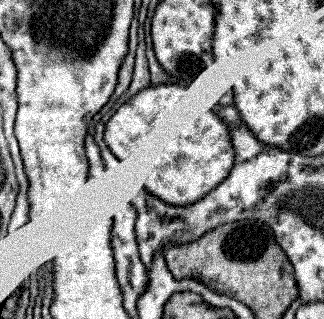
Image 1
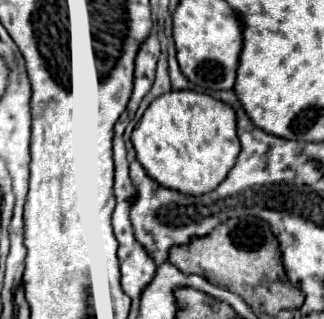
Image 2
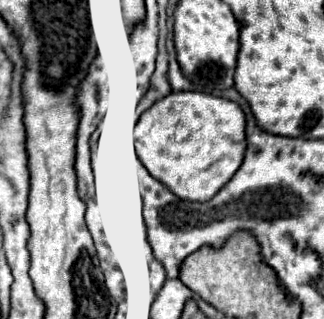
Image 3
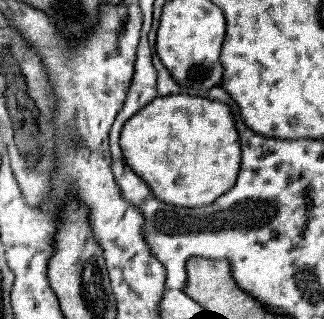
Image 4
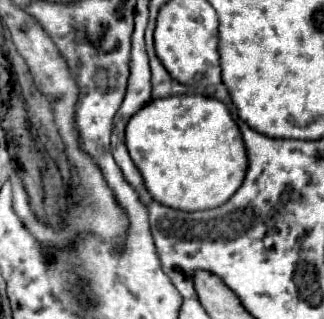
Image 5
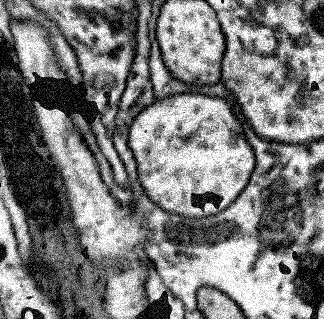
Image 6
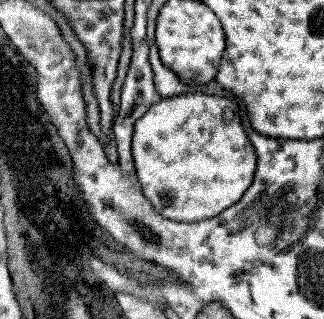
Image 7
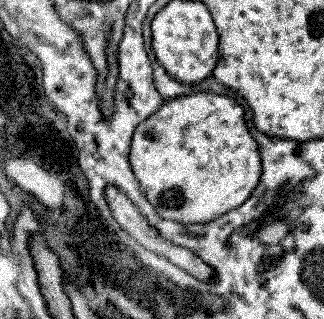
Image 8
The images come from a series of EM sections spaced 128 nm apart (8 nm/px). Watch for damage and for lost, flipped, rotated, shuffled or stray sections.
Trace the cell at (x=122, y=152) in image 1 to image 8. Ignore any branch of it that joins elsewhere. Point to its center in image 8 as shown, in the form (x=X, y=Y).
(x=195, y=160)

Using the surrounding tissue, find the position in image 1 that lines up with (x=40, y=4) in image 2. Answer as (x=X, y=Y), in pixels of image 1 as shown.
(x=38, y=0)

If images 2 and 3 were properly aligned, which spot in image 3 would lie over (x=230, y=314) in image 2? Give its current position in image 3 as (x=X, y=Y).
(x=226, y=315)

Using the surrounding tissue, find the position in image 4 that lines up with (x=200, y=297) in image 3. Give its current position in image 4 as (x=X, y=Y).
(x=192, y=298)

